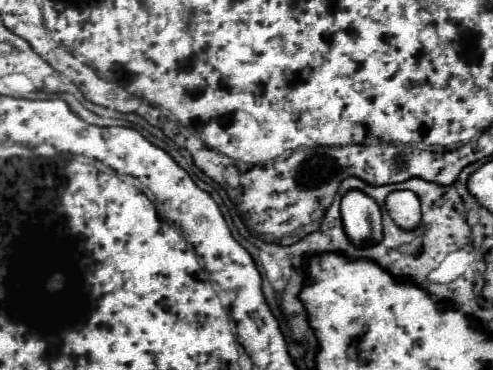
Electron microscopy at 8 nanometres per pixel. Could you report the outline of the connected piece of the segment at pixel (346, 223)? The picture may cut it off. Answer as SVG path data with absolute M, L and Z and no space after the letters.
M350 190L340 204L342 226L354 246L370 246L382 240L378 204L360 190Z

